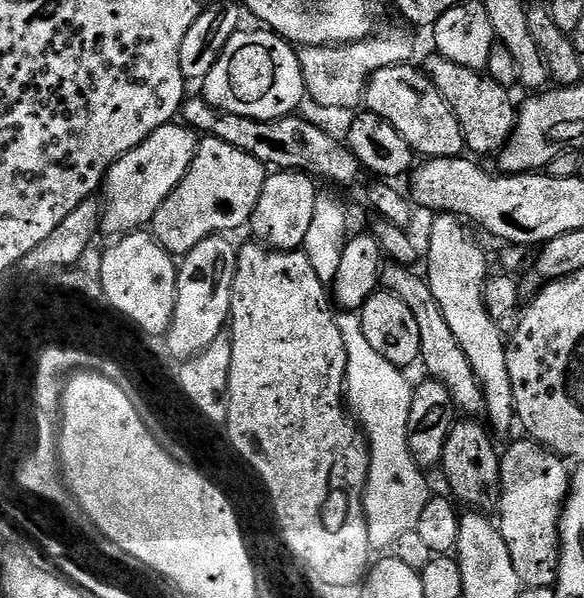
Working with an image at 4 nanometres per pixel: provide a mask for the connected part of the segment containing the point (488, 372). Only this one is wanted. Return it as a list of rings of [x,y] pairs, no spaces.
[[[440,214],[433,220],[436,221],[428,232],[426,279],[434,298],[438,298],[438,306],[442,306],[442,318],[446,318],[446,326],[450,326],[454,338],[458,338],[458,346],[462,346],[470,366],[474,366],[474,374],[484,391],[487,427],[497,437],[504,436],[511,430],[512,424],[514,428],[517,418],[514,386],[510,386],[510,370],[506,367],[506,336],[500,333],[498,321],[490,318],[484,301],[484,283],[490,275],[488,260],[475,234],[471,232],[473,229],[459,215]]]

